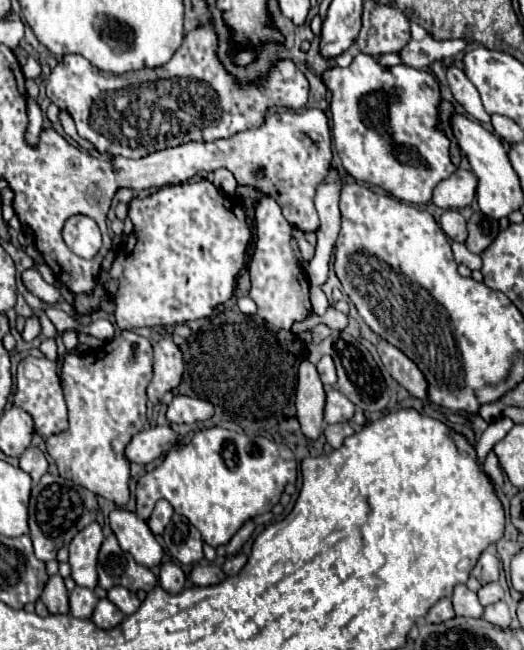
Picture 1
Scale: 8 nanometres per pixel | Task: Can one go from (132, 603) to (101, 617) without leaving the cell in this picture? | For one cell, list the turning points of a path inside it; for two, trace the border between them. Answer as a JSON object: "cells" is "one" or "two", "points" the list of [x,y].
{"cells":"two","points":[[106,598],[109,599],[109,601],[112,601],[126,616]]}

